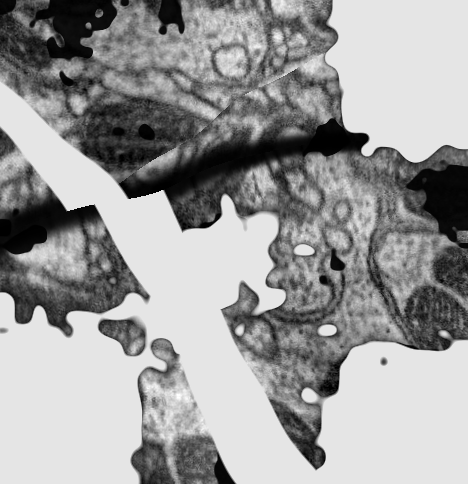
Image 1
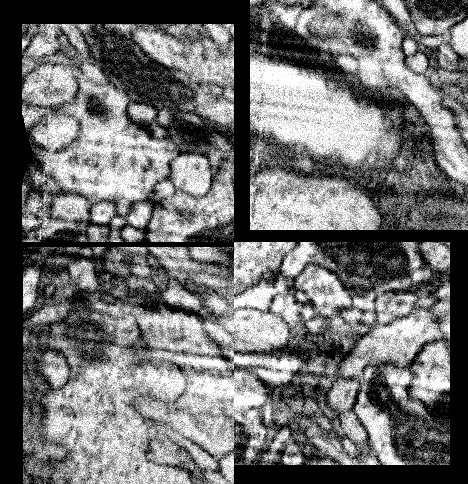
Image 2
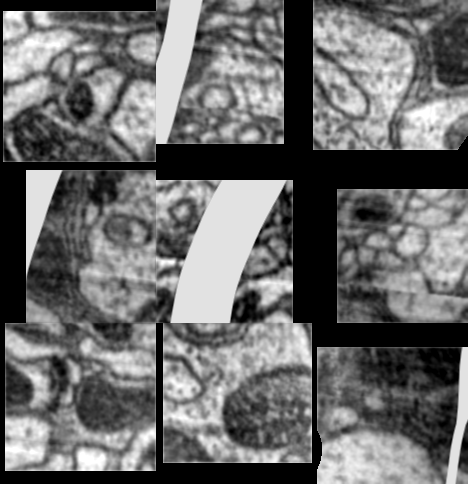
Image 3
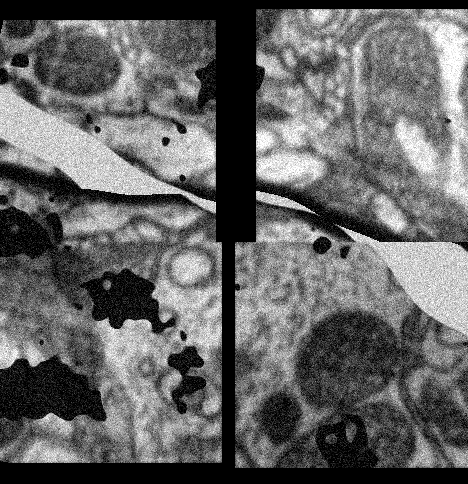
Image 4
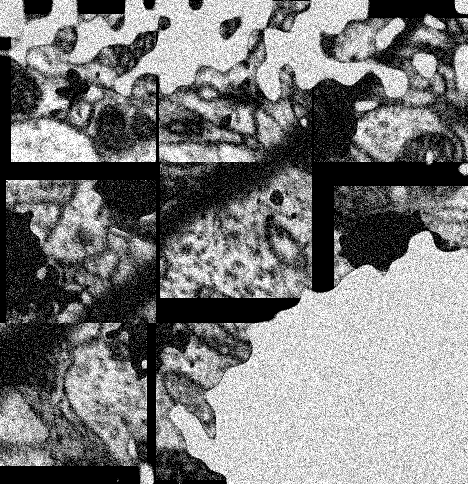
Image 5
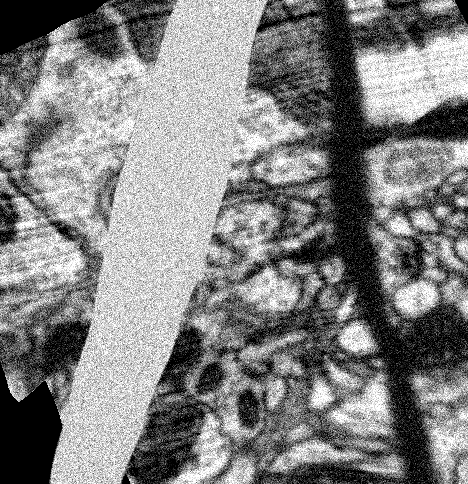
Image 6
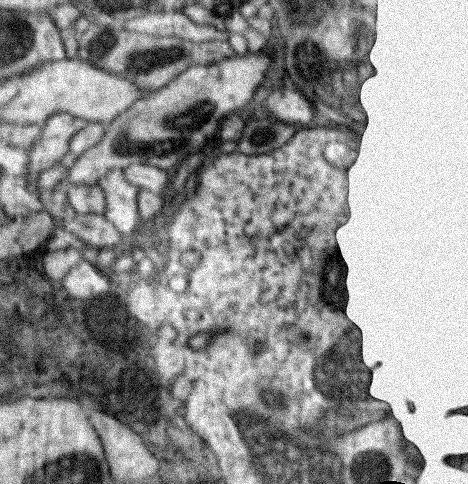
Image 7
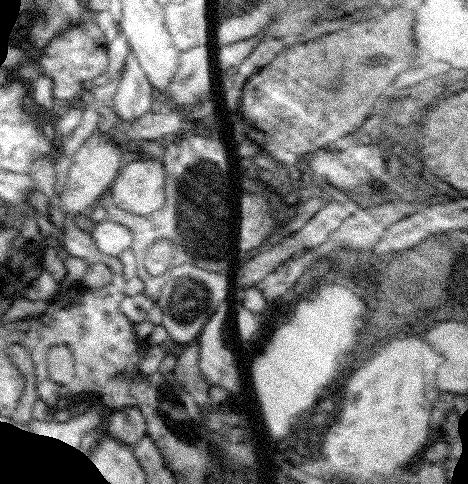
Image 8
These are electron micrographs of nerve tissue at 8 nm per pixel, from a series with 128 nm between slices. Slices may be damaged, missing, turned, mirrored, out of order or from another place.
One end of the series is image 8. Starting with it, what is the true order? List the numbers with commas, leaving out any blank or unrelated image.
8, 2, 6, 1, 3, 5, 7, 4

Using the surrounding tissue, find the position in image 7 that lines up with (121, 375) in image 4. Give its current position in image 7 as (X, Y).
(180, 392)

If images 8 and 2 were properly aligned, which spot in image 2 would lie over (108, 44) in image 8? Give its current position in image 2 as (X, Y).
(346, 325)

